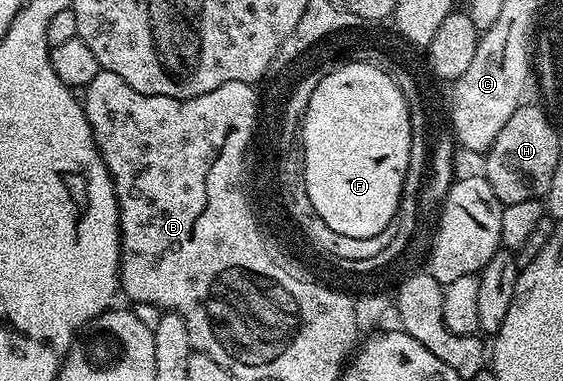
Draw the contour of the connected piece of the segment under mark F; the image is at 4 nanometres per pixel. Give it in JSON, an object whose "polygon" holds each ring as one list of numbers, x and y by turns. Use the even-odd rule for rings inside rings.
{"polygon":[[350,62,344,66,336,67,330,74,320,80,316,90,312,92,307,102,306,114,302,116,300,133,302,148,303,168,306,170,306,184,308,198,313,208,319,213,320,219,325,224,340,230,345,234,373,234,379,227,386,223,397,212,398,201,401,200,402,185,409,170,410,150,410,114,407,101,397,83,385,69,382,69,371,62]]}

